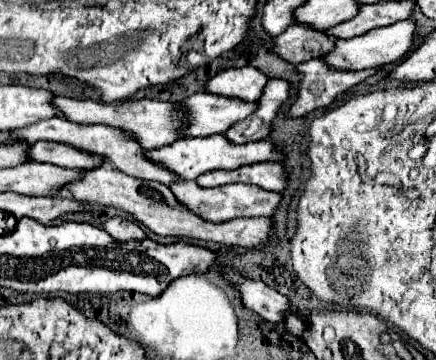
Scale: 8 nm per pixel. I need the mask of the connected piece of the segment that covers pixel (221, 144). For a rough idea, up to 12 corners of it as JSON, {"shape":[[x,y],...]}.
{"shape":[[222,134],[146,150],[150,162],[196,180],[210,170],[280,162],[268,140],[238,146]]}

